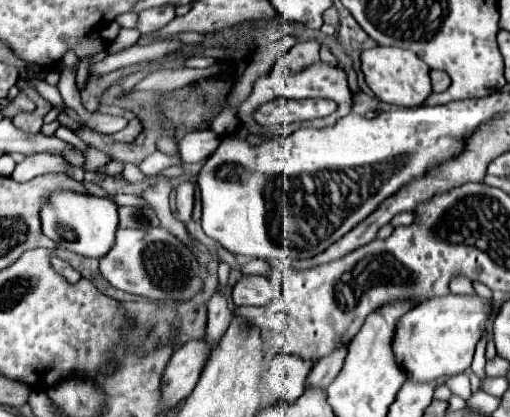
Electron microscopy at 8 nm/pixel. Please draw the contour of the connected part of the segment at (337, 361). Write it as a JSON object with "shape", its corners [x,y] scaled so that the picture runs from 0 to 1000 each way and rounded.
{"shape":[[[678,832],[675,837],[659,837],[647,856],[635,856],[631,866],[624,866],[600,914],[600,933],[627,933],[639,938],[643,923],[655,914],[655,899],[663,899],[663,890],[671,885],[671,866],[678,856]]]}

